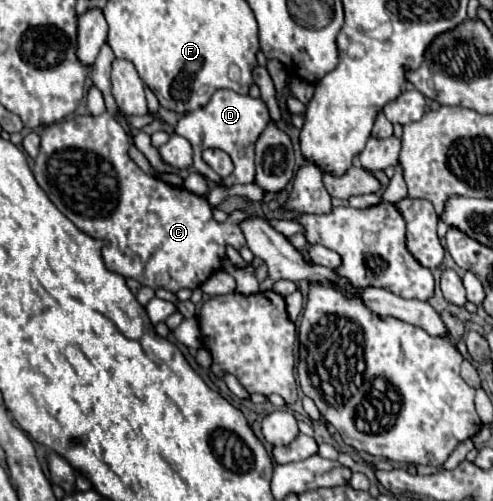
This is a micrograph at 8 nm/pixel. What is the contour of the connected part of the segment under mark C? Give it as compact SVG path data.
M103 45L99 57L93 63L93 73L91 73L95 87L99 87L99 91L105 97L105 107L107 107L105 113L99 117L75 117L45 127L41 135L41 151L33 165L33 175L39 187L55 203L55 207L67 219L71 219L77 225L77 229L81 229L93 239L103 239L101 255L109 271L115 271L123 277L133 277L141 285L147 285L151 289L163 287L173 293L177 293L183 287L195 289L219 269L227 243L233 245L235 249L245 245L239 223L243 219L256 216L234 211L225 222L217 223L213 219L213 211L209 203L203 197L193 195L183 187L173 187L161 179L153 179L135 165L135 161L129 157L129 147L131 147L129 137L121 127L121 123L115 119L115 99L111 95L111 79L109 79L113 59L115 55L111 47Z

